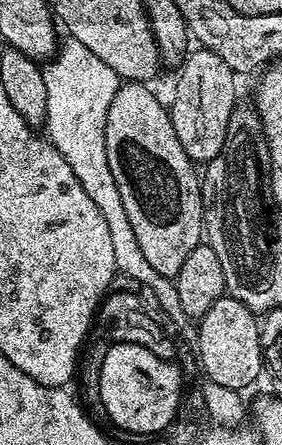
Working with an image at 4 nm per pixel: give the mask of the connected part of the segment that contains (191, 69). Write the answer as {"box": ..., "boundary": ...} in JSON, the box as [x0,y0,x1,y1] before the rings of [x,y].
{"box":[169,47,237,164],"boundary":[[[200,47],[192,49],[180,65],[173,102],[169,104],[177,140],[192,162],[206,164],[219,155],[228,134],[229,116],[235,107],[237,75],[215,52]]]}

